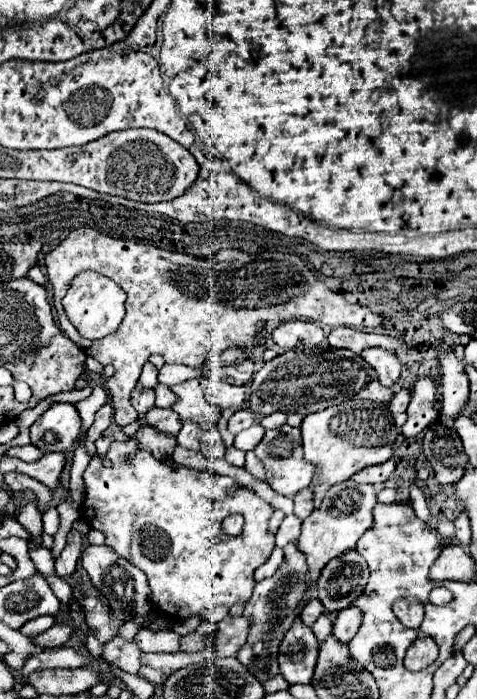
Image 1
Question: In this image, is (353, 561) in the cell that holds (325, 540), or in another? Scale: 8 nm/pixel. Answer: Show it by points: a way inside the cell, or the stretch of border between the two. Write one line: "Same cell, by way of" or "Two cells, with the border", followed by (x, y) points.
Two cells, with the border (314, 591), (317, 580), (320, 578), (320, 573), (323, 571), (326, 563), (329, 563), (330, 559), (344, 554), (348, 549), (355, 548)

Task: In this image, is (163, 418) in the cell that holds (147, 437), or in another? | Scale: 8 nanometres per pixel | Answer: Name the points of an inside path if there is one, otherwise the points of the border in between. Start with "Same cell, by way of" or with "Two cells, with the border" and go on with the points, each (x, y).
Two cells, with the border (145, 424), (150, 425), (150, 427), (153, 427), (154, 429), (156, 429), (156, 431), (160, 431), (160, 433), (176, 436)

